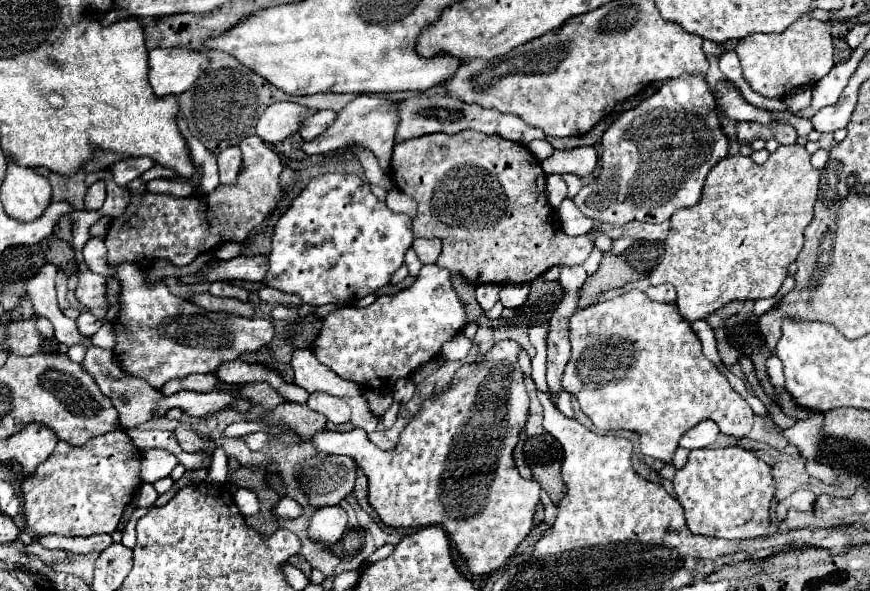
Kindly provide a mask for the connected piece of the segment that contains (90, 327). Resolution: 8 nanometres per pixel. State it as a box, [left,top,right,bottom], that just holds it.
[77,311,101,337]

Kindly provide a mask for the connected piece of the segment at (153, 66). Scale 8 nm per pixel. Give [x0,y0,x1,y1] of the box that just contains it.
[149,47,209,95]

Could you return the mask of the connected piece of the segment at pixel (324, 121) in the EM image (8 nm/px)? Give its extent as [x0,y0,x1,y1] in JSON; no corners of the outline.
[299,111,335,141]

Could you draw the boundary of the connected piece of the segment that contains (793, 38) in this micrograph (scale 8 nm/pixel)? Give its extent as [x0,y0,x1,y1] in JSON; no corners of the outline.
[735,13,835,97]

